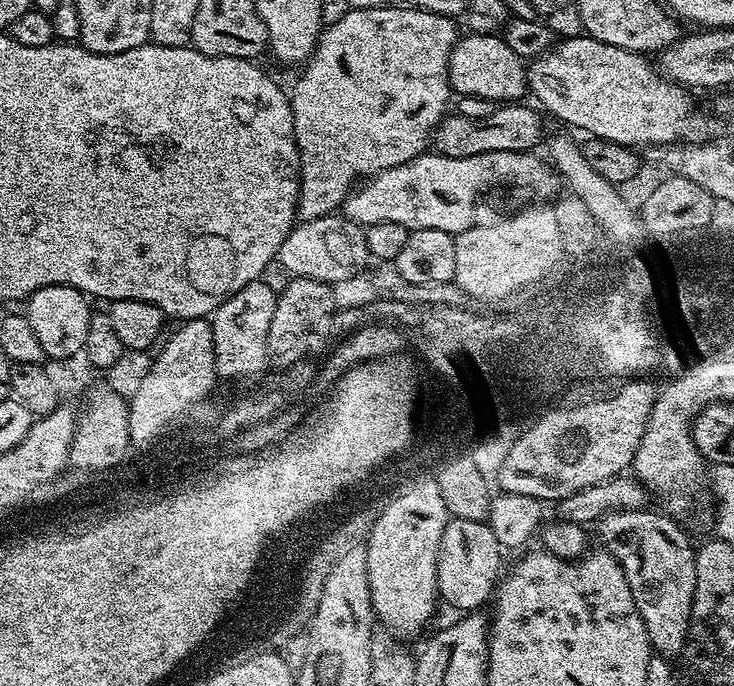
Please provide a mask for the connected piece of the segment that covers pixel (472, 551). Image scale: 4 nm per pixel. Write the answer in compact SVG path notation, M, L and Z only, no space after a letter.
M449 519L440 539L440 553L436 563L436 591L439 599L452 608L461 608L467 614L483 609L484 603L493 599L501 579L500 555L502 549L498 538L483 520Z

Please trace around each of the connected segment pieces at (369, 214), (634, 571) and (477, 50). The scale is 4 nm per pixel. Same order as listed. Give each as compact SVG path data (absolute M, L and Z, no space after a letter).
M428 150L410 162L402 162L402 166L382 170L376 176L365 179L359 187L349 192L343 202L342 212L349 220L361 226L378 222L398 222L398 226L406 226L409 230L442 230L457 234L477 223L476 195L487 188L500 188L503 184L509 184L510 187L524 192L528 202L544 202L555 197L557 173L543 159L541 160L532 152L491 152L474 154L470 158L450 158Z
M648 511L608 512L595 521L594 528L604 543L601 545L620 563L653 649L663 657L672 658L683 651L688 639L696 553L677 521L663 511Z
M464 34L459 37L450 54L448 84L457 97L473 96L497 102L516 102L523 92L529 91L528 69L510 46L499 35L473 36Z

